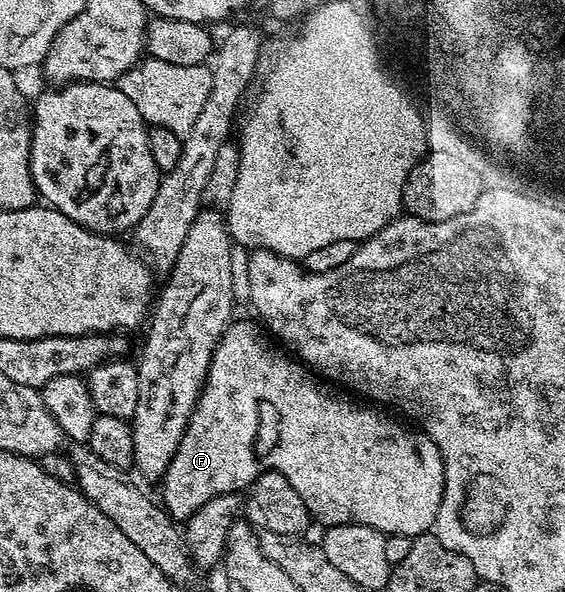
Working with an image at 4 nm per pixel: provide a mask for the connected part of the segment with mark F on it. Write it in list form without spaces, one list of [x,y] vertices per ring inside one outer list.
[[[230,321],[228,328],[222,332],[221,339],[217,342],[215,352],[211,356],[205,384],[197,398],[193,414],[189,418],[189,423],[186,425],[182,439],[179,440],[178,450],[160,479],[161,498],[159,497],[159,502],[165,513],[174,522],[184,524],[189,521],[190,516],[195,511],[203,508],[203,504],[207,504],[207,500],[215,500],[215,496],[244,491],[244,486],[245,489],[252,487],[253,482],[261,473],[274,470],[282,473],[287,478],[288,483],[302,496],[310,515],[316,521],[318,518],[321,524],[325,526],[363,524],[367,528],[375,528],[380,534],[386,536],[402,534],[412,539],[416,538],[418,534],[432,531],[437,521],[439,504],[443,500],[443,488],[445,487],[445,465],[441,459],[439,448],[435,448],[433,441],[420,429],[412,428],[413,430],[408,430],[407,427],[400,426],[395,419],[388,418],[387,415],[380,414],[377,410],[372,410],[372,408],[377,409],[372,405],[369,405],[370,407],[360,406],[357,402],[348,402],[347,399],[340,398],[337,394],[332,394],[328,390],[330,387],[320,377],[315,376],[314,371],[306,368],[296,357],[290,356],[284,349],[274,345],[270,335],[256,321],[253,321],[254,323],[237,321]]]

